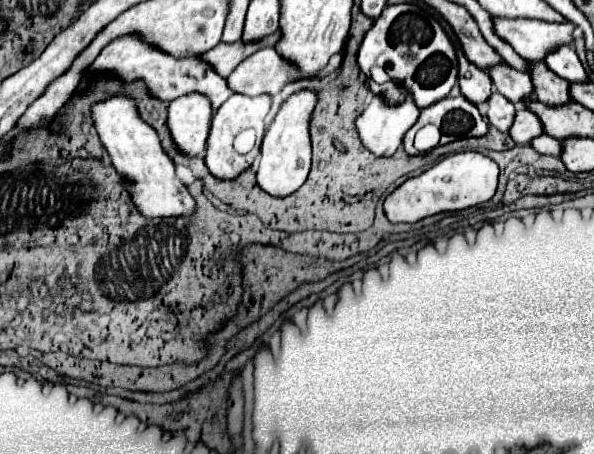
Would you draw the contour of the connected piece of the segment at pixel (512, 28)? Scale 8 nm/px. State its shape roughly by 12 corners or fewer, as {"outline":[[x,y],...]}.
{"outline":[[492,18],[524,60],[572,44],[572,24]]}

